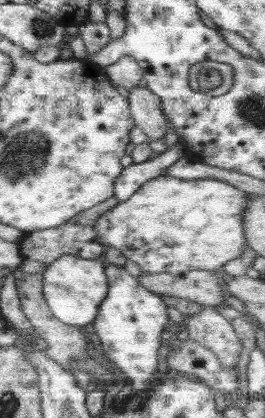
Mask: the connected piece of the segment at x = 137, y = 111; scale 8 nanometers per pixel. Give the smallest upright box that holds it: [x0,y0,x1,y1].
[129,84,169,141]

